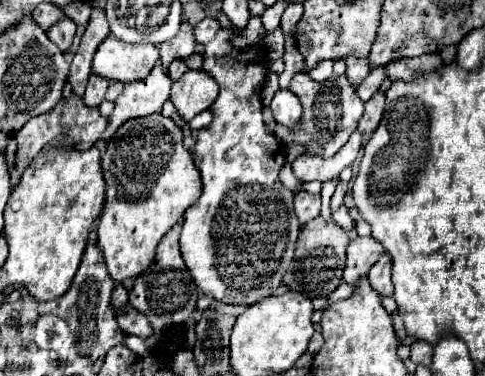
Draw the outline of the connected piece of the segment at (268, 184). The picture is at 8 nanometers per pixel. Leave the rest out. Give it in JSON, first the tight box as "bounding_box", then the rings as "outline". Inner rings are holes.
{"bounding_box":[180,18,300,306],"outline":[[[204,18],[204,20],[198,22],[196,28],[194,28],[196,40],[206,46],[202,70],[206,70],[206,72],[210,72],[210,74],[214,76],[214,80],[216,80],[218,86],[220,86],[220,94],[218,94],[218,98],[214,100],[214,104],[210,106],[210,110],[214,112],[214,120],[212,120],[206,128],[202,128],[202,130],[198,132],[198,138],[196,138],[194,160],[196,160],[196,166],[198,166],[198,170],[200,170],[200,174],[202,174],[204,192],[202,192],[200,200],[198,200],[194,206],[190,206],[190,208],[186,210],[186,214],[184,214],[182,234],[180,234],[180,252],[182,252],[182,258],[184,258],[184,262],[186,262],[186,268],[190,270],[190,276],[194,278],[194,282],[196,282],[196,286],[198,286],[198,290],[200,290],[202,296],[212,296],[214,300],[218,300],[218,302],[222,302],[222,304],[246,304],[246,306],[250,306],[250,304],[260,302],[262,298],[272,296],[274,290],[280,286],[284,272],[288,270],[290,262],[294,260],[294,246],[296,246],[296,240],[298,240],[298,234],[300,234],[300,222],[298,222],[298,218],[296,218],[296,214],[294,214],[294,192],[290,192],[290,190],[278,180],[278,170],[280,170],[280,166],[282,166],[282,164],[278,164],[278,154],[284,152],[284,150],[282,150],[282,144],[276,140],[276,136],[274,136],[272,132],[266,130],[266,126],[264,126],[264,122],[262,122],[260,90],[262,90],[264,80],[266,80],[266,52],[264,52],[258,44],[254,44],[254,46],[250,46],[250,48],[246,48],[246,50],[236,48],[236,46],[232,44],[232,38],[234,38],[236,32],[240,32],[240,30],[238,30],[238,28],[232,28],[232,30],[222,28],[216,18]]]}

